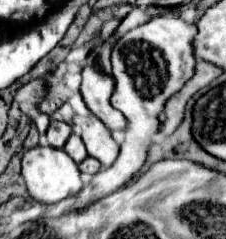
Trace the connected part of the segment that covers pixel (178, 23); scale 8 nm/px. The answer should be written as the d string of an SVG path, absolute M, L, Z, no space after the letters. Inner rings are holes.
M159 16L143 26L129 30L123 38L119 38L111 56L113 76L117 80L111 102L129 120L129 130L125 134L115 164L97 172L89 180L89 184L85 184L85 188L77 194L77 204L73 208L85 208L93 200L119 190L139 172L139 168L147 158L147 150L153 144L153 138L159 130L157 114L161 114L165 102L175 92L179 92L183 84L193 76L195 58L191 52L191 40L195 38L195 34L197 34L195 24L189 24L181 18Z

